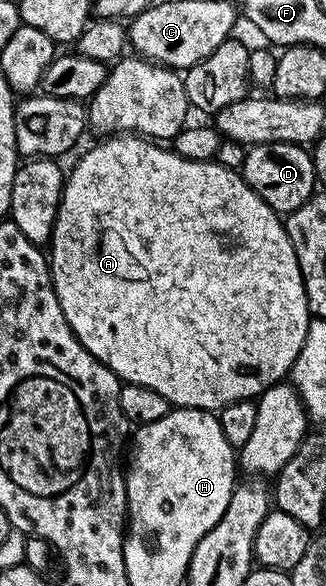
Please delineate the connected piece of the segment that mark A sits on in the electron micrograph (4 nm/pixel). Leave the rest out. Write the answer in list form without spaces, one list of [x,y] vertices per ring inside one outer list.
[[[135,133],[104,137],[101,138],[99,142],[100,144],[98,144],[97,147],[90,148],[89,151],[73,165],[72,171],[70,167],[70,170],[67,172],[64,181],[64,192],[58,205],[58,217],[54,221],[54,229],[52,230],[50,240],[50,248],[52,247],[52,251],[50,250],[50,266],[52,268],[54,293],[58,297],[58,305],[62,305],[62,313],[66,313],[66,321],[70,325],[70,329],[76,334],[78,341],[82,341],[82,345],[95,359],[102,361],[112,370],[113,375],[118,376],[124,383],[146,385],[146,389],[154,389],[154,393],[162,393],[162,397],[166,397],[173,408],[193,407],[199,411],[216,413],[219,412],[221,407],[224,407],[228,403],[242,401],[243,399],[255,400],[263,391],[281,382],[281,380],[291,372],[298,353],[302,353],[302,341],[306,341],[306,329],[308,328],[308,320],[310,318],[308,298],[306,297],[306,289],[304,288],[304,278],[298,265],[298,257],[294,253],[294,245],[290,241],[288,231],[284,227],[281,216],[277,215],[274,209],[270,209],[266,205],[266,201],[262,201],[258,197],[258,193],[254,193],[250,189],[250,185],[245,181],[240,171],[231,171],[215,161],[184,159],[173,149],[163,151],[163,149],[160,148],[163,146],[161,146],[159,142],[147,137],[141,137]]]

